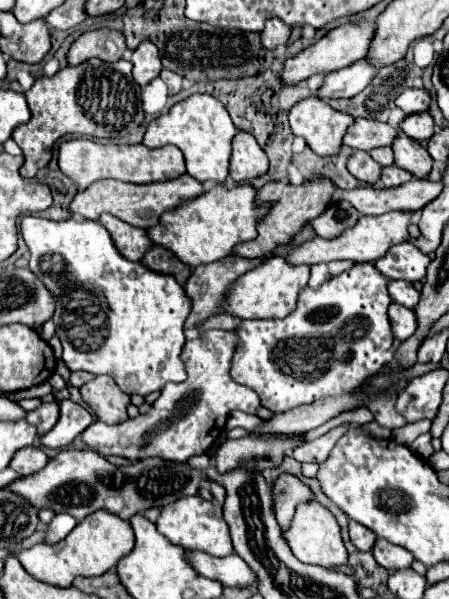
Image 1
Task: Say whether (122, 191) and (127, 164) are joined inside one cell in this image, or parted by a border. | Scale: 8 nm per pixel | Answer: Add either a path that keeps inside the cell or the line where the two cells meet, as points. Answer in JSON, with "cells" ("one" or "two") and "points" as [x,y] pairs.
{"cells":"two","points":[[83,189],[103,179],[121,180],[122,182],[139,185],[164,182]]}

